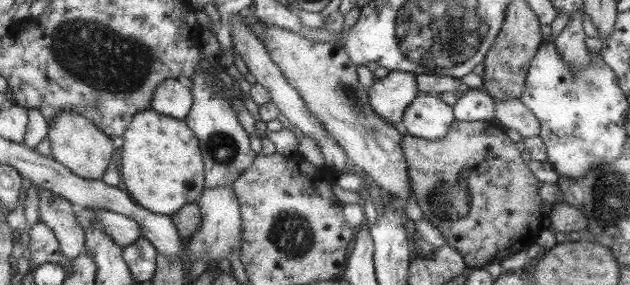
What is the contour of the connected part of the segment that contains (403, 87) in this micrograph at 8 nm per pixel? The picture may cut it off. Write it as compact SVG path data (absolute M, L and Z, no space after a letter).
M398 71L388 72L382 78L374 78L374 83L367 91L375 115L380 117L384 123L403 130L404 111L419 92L415 74Z

